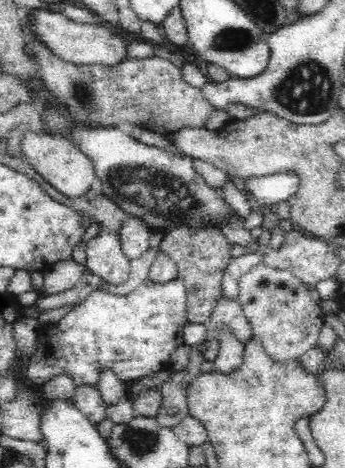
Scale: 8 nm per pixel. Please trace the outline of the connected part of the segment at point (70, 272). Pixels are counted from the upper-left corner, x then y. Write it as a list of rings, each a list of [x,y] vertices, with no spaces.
[[[65,260],[65,262],[57,262],[53,266],[49,266],[45,270],[45,288],[41,292],[41,296],[53,296],[53,294],[61,294],[65,290],[71,290],[81,276],[87,272],[87,268],[79,266],[75,260]]]

